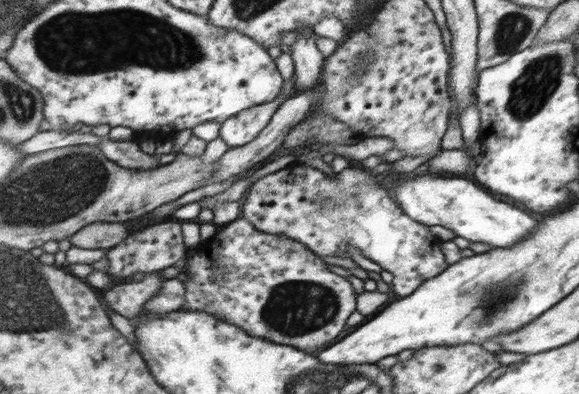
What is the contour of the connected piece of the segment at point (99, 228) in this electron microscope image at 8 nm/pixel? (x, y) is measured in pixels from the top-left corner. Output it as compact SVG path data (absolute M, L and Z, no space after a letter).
M95 222L69 238L71 245L86 250L110 250L131 236L126 224Z

